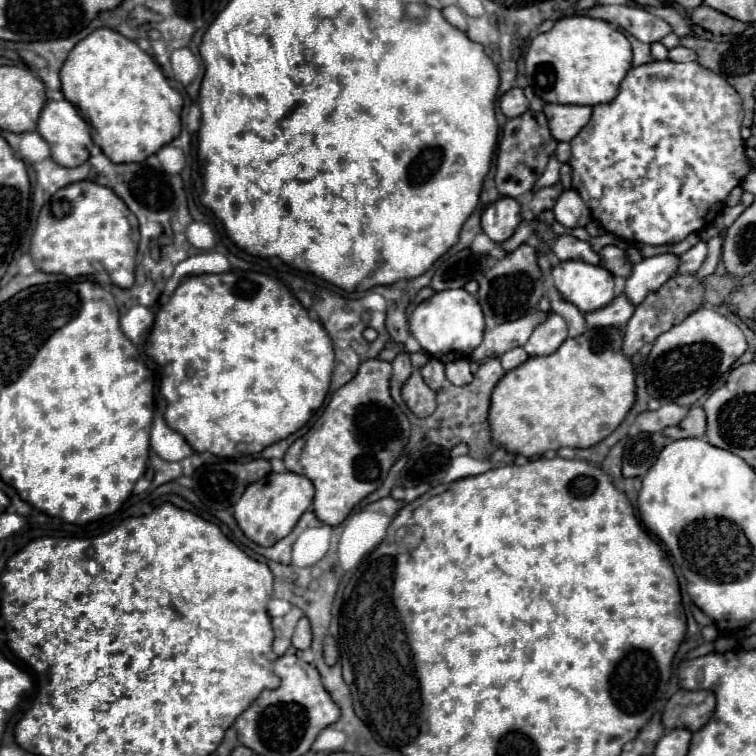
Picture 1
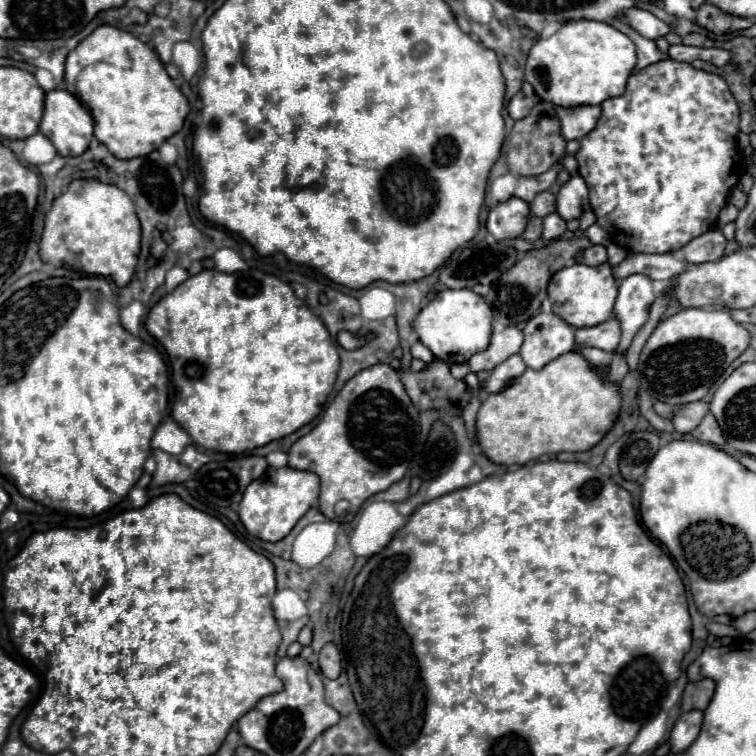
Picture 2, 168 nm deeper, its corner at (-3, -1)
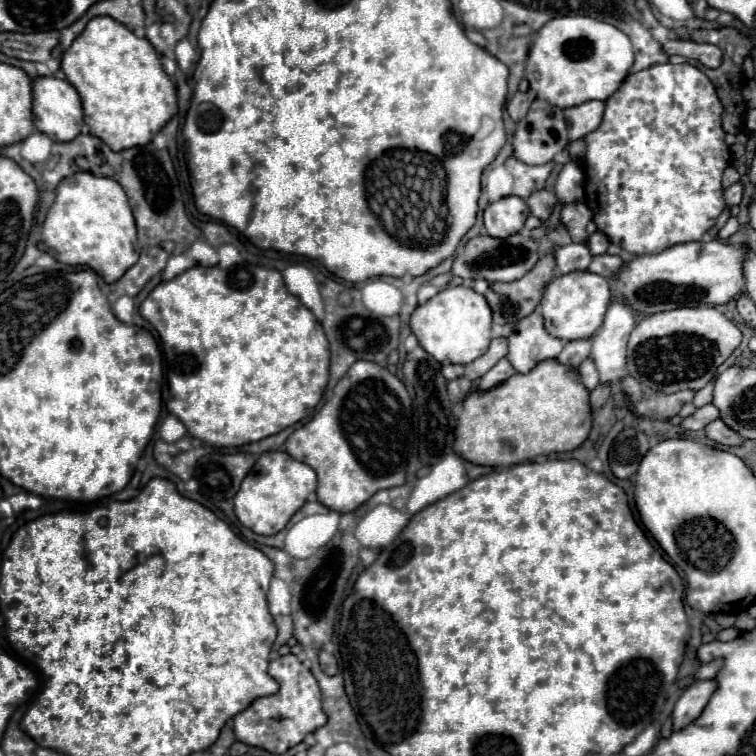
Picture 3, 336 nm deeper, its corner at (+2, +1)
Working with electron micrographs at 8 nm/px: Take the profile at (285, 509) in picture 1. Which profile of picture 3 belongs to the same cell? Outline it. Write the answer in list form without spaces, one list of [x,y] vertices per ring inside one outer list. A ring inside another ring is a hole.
[[[280,450],[264,452],[244,478],[234,498],[234,512],[238,520],[252,532],[270,536],[286,526],[292,514],[302,508],[308,494],[312,494],[314,490],[316,490],[316,472],[308,464],[294,460],[288,452]]]

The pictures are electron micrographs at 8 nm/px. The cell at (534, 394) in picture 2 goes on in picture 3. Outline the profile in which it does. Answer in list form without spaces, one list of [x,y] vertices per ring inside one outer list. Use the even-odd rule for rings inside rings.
[[[544,360],[528,374],[514,374],[500,386],[476,390],[464,400],[454,452],[480,466],[512,466],[540,454],[574,450],[592,428],[588,396],[576,370],[556,360]]]

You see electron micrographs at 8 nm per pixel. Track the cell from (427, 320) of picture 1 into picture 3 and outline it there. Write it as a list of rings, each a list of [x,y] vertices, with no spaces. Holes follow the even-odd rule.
[[[448,286],[430,298],[426,304],[420,304],[410,318],[410,328],[418,338],[420,346],[434,356],[440,364],[468,364],[474,362],[488,350],[492,340],[492,310],[486,298],[466,286]]]

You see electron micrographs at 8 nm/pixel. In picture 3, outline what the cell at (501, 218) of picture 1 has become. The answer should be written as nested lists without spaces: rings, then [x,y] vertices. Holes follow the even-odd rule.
[[[506,196],[484,210],[484,224],[492,238],[508,238],[522,230],[530,210],[522,198]]]

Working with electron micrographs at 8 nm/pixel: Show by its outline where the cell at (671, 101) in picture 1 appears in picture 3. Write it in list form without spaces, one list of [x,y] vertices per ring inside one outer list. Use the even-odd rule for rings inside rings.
[[[656,64],[650,66],[642,72],[630,74],[622,86],[606,100],[606,112],[604,112],[604,120],[598,126],[598,130],[590,132],[584,140],[588,144],[588,152],[586,152],[586,160],[584,160],[584,170],[586,170],[586,204],[594,214],[594,224],[598,226],[598,230],[602,234],[608,236],[608,240],[620,248],[624,248],[626,252],[640,256],[640,254],[656,254],[662,252],[674,244],[684,244],[684,242],[692,242],[692,240],[700,240],[714,224],[716,218],[720,216],[720,212],[726,208],[726,202],[722,198],[722,172],[728,166],[730,160],[730,150],[724,142],[724,130],[722,130],[722,104],[716,96],[716,90],[712,86],[712,82],[708,80],[708,76],[704,72],[700,72],[696,66],[692,64]]]

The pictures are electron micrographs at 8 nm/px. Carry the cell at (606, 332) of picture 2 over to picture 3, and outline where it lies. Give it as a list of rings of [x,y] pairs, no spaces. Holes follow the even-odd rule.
[[[572,340],[572,342],[566,342],[564,350],[558,354],[558,362],[564,364],[564,366],[570,366],[570,368],[578,368],[582,364],[582,360],[588,358],[588,350],[590,350],[592,342],[590,340]]]

